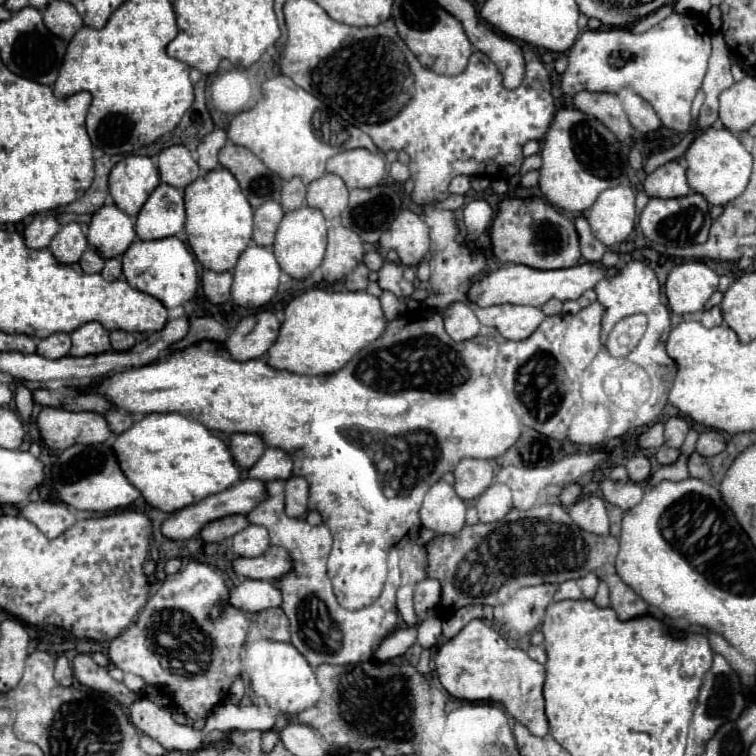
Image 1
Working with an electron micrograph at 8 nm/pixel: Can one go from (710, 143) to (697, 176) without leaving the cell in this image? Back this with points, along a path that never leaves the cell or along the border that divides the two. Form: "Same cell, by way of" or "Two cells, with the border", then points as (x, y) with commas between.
Same cell, by way of (702, 177)

